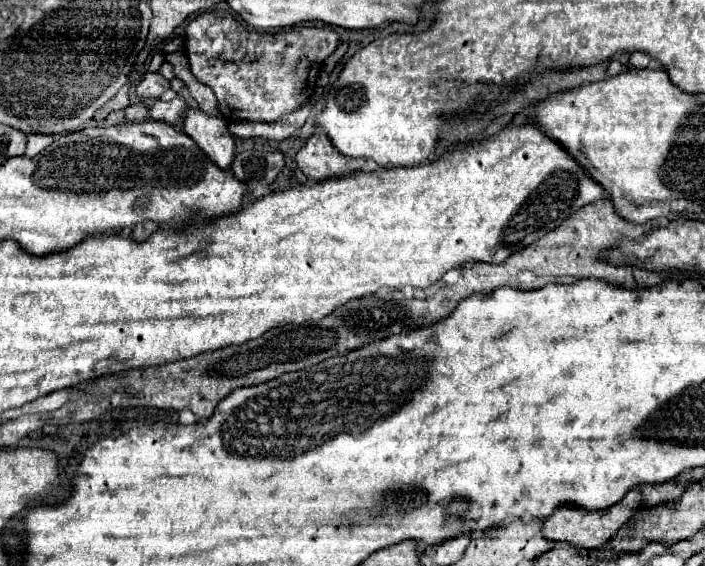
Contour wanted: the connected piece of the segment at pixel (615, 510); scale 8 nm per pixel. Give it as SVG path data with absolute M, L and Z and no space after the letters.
M630 490L618 504L614 504L606 510L598 510L598 512L586 512L586 510L578 510L572 506L562 506L550 518L544 520L544 536L548 540L568 542L568 544L574 544L578 548L588 548L588 550L602 548L610 540L610 536L614 536L634 516L634 512L642 506L642 502L644 502L642 492Z

